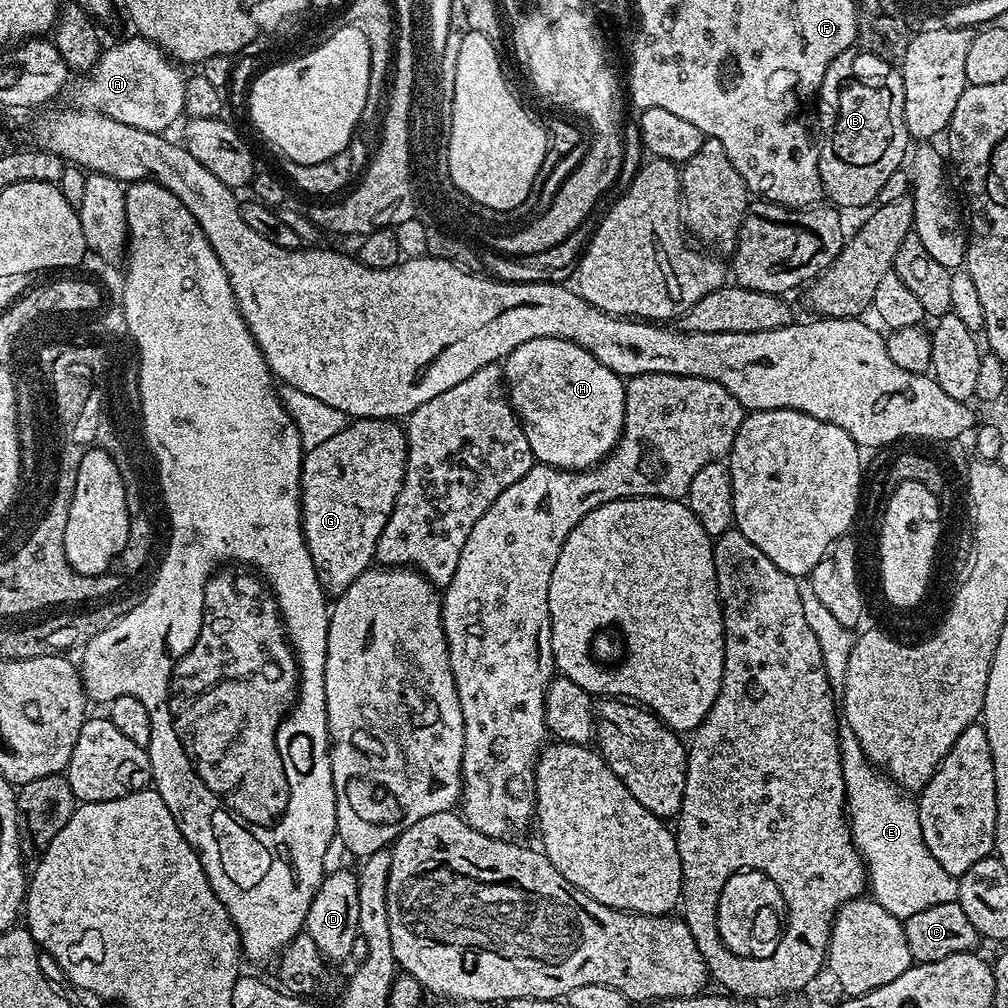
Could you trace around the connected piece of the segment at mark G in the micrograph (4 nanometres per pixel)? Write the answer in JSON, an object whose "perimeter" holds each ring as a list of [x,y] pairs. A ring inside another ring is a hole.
{"perimeter":[[[353,419],[323,446],[305,451],[300,475],[300,521],[304,523],[304,541],[310,550],[314,570],[325,596],[335,598],[356,581],[376,560],[378,538],[394,510],[394,502],[404,485],[404,467],[408,457],[408,437],[403,427],[391,420]]]}

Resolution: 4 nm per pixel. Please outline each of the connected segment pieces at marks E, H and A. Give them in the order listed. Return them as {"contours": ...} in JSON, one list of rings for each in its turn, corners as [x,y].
{"contours":[[[[849,730],[840,732],[840,761],[844,767],[844,781],[846,782],[844,803],[848,823],[852,829],[852,843],[860,851],[860,855],[864,858],[864,867],[868,869],[871,899],[878,901],[883,908],[890,910],[890,914],[894,914],[903,921],[908,920],[910,914],[918,914],[918,910],[930,910],[930,906],[956,900],[957,877],[946,874],[946,870],[938,866],[938,858],[930,854],[922,838],[922,826],[918,822],[916,800],[903,788],[897,786],[887,774],[881,774],[868,763],[858,738]]],[[[530,338],[530,342],[522,342],[522,346],[518,346],[509,356],[504,357],[502,367],[504,369],[506,395],[512,403],[512,411],[515,412],[524,428],[526,442],[530,442],[533,461],[549,464],[555,468],[564,468],[567,472],[583,472],[585,468],[595,468],[616,448],[616,443],[620,441],[620,435],[624,429],[625,381],[618,374],[614,374],[614,370],[602,366],[602,362],[598,362],[598,358],[594,358],[594,354],[590,354],[582,346],[562,338]]],[[[132,34],[129,40],[101,51],[98,63],[83,77],[79,107],[106,114],[106,118],[114,118],[114,122],[126,122],[126,126],[138,126],[138,130],[167,133],[167,128],[184,116],[186,76],[180,71],[181,65],[161,45]]]]}

